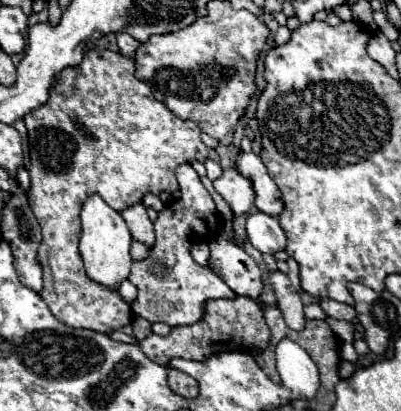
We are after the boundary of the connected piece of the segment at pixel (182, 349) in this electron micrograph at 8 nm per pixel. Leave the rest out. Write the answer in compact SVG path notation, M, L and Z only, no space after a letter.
M236 297L236 299L214 299L206 303L206 313L204 319L196 325L188 327L174 327L168 337L160 335L150 335L140 343L140 349L154 361L160 363L162 367L168 367L170 359L180 357L180 359L196 359L202 361L210 357L212 353L222 353L222 351L252 351L260 349L264 351L270 343L270 331L264 321L262 309L254 299L248 297Z

